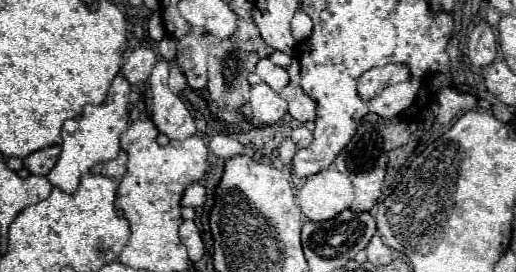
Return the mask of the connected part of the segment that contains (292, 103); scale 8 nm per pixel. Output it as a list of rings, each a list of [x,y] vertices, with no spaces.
[[[294,59],[292,65],[288,67],[288,75],[290,75],[290,83],[286,85],[286,89],[280,91],[280,97],[288,103],[288,113],[300,123],[312,121],[316,105],[314,105],[314,101],[310,97],[306,97],[306,93],[302,93],[298,59]]]

